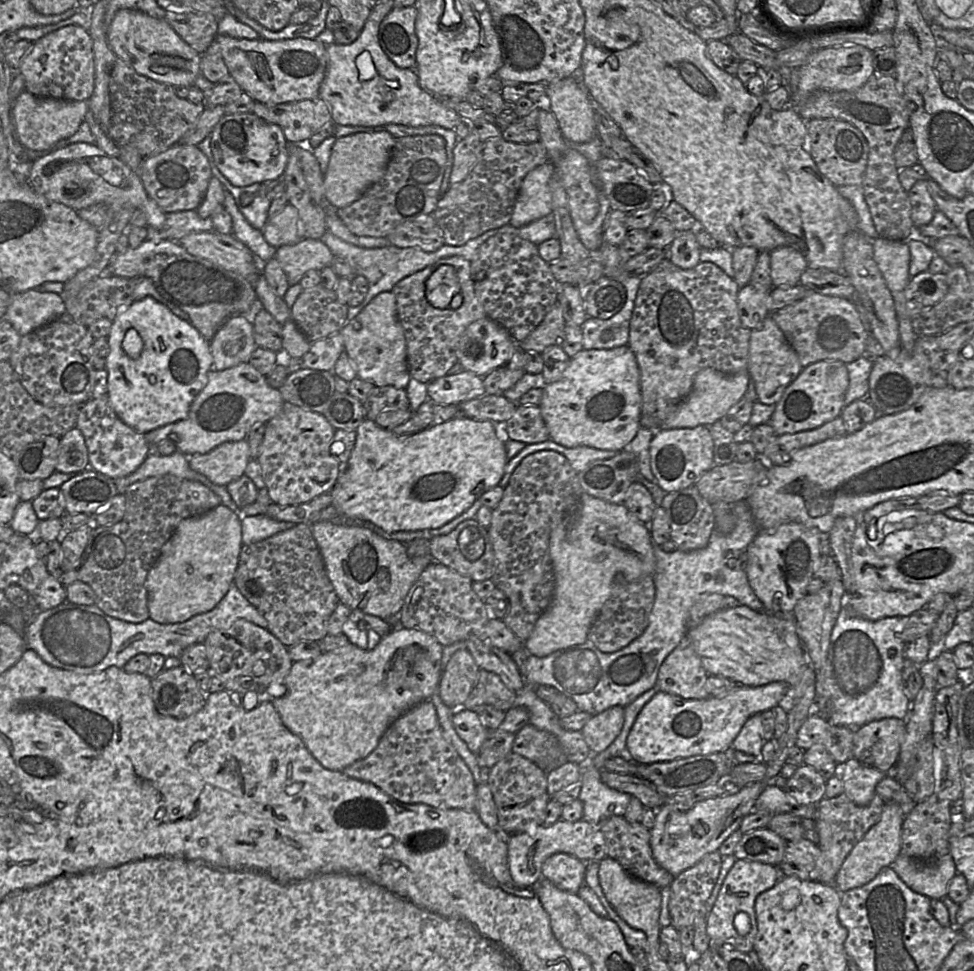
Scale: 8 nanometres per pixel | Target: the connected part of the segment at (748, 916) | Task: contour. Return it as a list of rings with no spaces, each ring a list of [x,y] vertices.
[[[737,859],[722,884],[717,900],[706,917],[706,932],[710,939],[722,941],[736,950],[748,954],[754,950],[757,934],[755,900],[762,892],[772,888],[780,879],[777,866]]]

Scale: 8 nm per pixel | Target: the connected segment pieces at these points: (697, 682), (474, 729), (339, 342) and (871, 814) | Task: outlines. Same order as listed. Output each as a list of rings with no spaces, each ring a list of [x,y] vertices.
[[[683,639],[661,664],[656,685],[659,691],[684,699],[709,697],[706,690],[708,673],[687,639]]]
[[[466,708],[455,710],[453,726],[458,736],[466,742],[468,748],[475,754],[479,752],[491,732],[476,711]]]
[[[340,332],[311,342],[308,352],[302,357],[304,369],[333,372],[336,361],[343,351],[344,339]]]
[[[845,793],[833,798],[823,797],[816,803],[814,822],[818,833],[820,854],[815,861],[809,879],[834,885],[836,876],[848,854],[881,817],[885,802],[876,793],[866,806],[858,806]]]

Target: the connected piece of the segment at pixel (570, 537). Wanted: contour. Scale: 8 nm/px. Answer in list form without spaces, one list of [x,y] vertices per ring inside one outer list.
[[[584,491],[574,510],[551,530],[549,555],[554,571],[554,594],[550,605],[524,641],[528,654],[538,657],[546,657],[557,650],[586,642],[591,625],[611,595],[616,577],[622,575],[627,582],[631,582],[654,575],[656,566],[649,525],[641,522],[623,503],[611,503]]]

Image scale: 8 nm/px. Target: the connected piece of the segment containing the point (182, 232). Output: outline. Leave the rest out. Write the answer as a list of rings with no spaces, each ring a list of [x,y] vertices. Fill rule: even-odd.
[[[196,210],[178,211],[166,214],[165,225],[161,230],[147,226],[146,239],[159,243],[163,240],[179,242],[184,236],[192,232],[206,232],[213,230],[212,218],[201,218]]]

